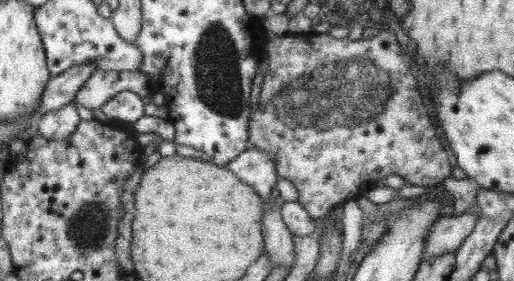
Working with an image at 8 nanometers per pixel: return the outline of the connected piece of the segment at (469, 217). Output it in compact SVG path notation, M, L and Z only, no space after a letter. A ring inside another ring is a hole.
M474 209L457 216L438 216L438 220L432 222L430 232L426 236L422 260L455 252L473 230L476 222L477 213Z

